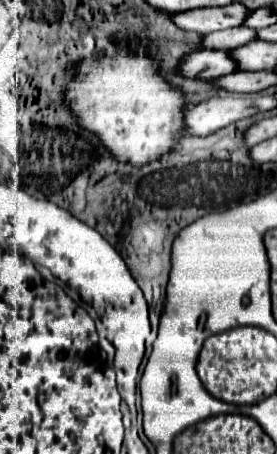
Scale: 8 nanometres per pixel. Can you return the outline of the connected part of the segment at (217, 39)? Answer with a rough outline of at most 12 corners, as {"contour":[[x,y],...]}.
{"contour":[[248,27],[202,35],[202,49],[236,49],[256,39]]}

